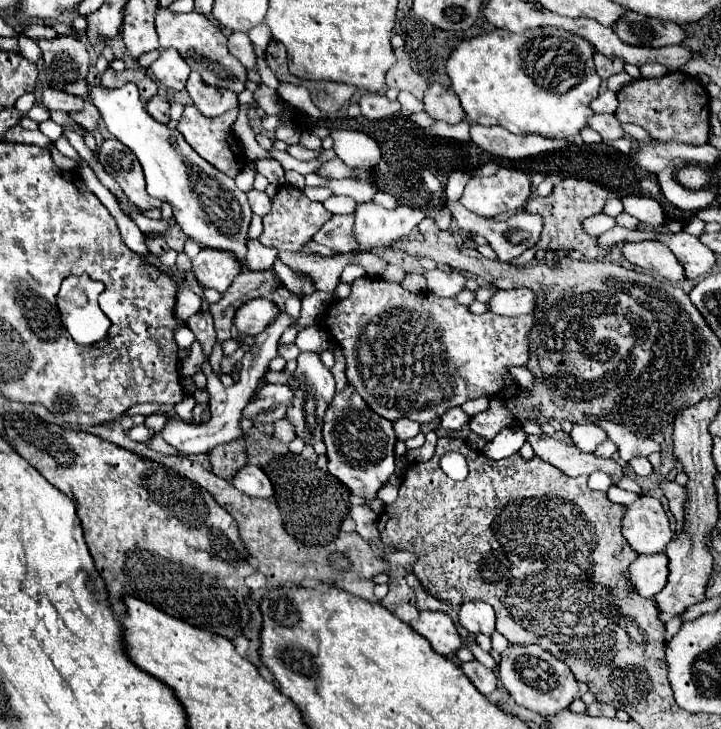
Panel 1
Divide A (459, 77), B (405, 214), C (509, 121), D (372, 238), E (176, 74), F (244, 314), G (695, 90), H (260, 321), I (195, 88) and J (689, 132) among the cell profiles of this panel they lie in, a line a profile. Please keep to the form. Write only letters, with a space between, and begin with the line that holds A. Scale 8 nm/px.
A C
B D
E
F H
G J
I

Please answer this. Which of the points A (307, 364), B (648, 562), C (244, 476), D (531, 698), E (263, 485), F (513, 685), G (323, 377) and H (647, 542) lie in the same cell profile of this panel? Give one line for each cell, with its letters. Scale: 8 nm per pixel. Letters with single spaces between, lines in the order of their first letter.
A G
B
C E
D F
H

